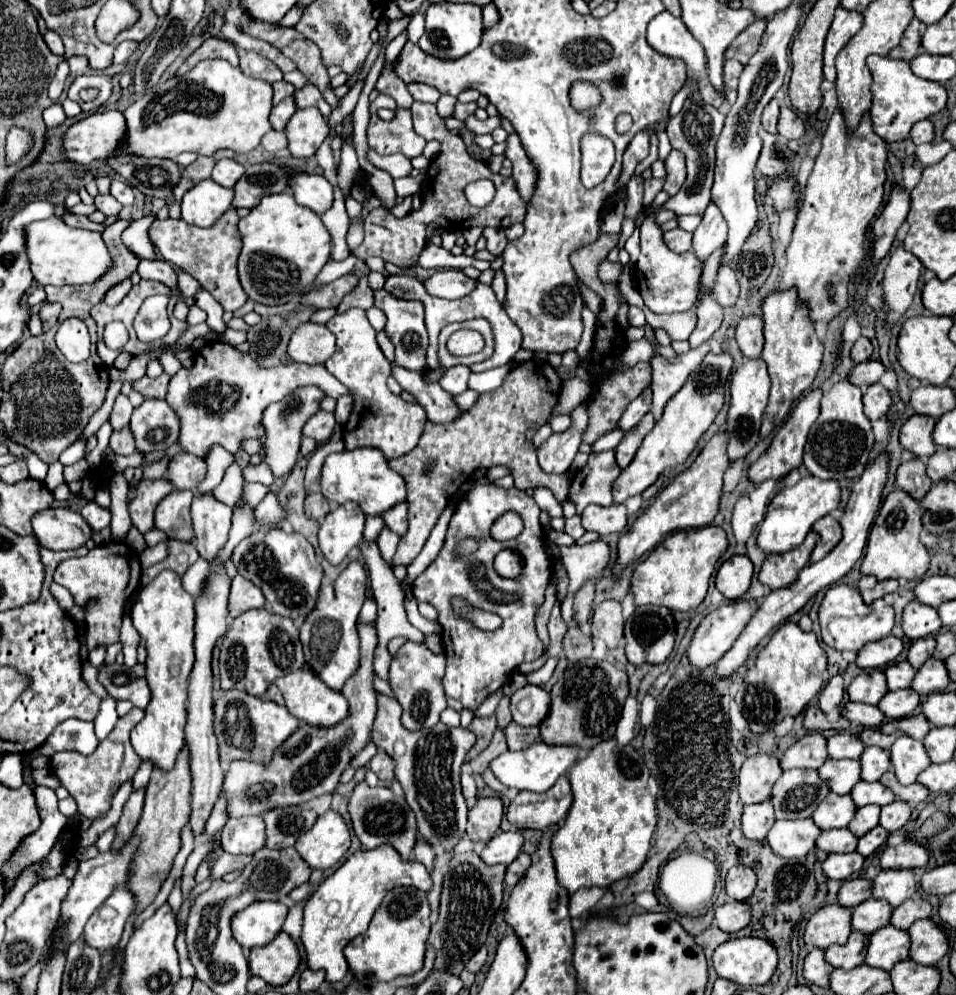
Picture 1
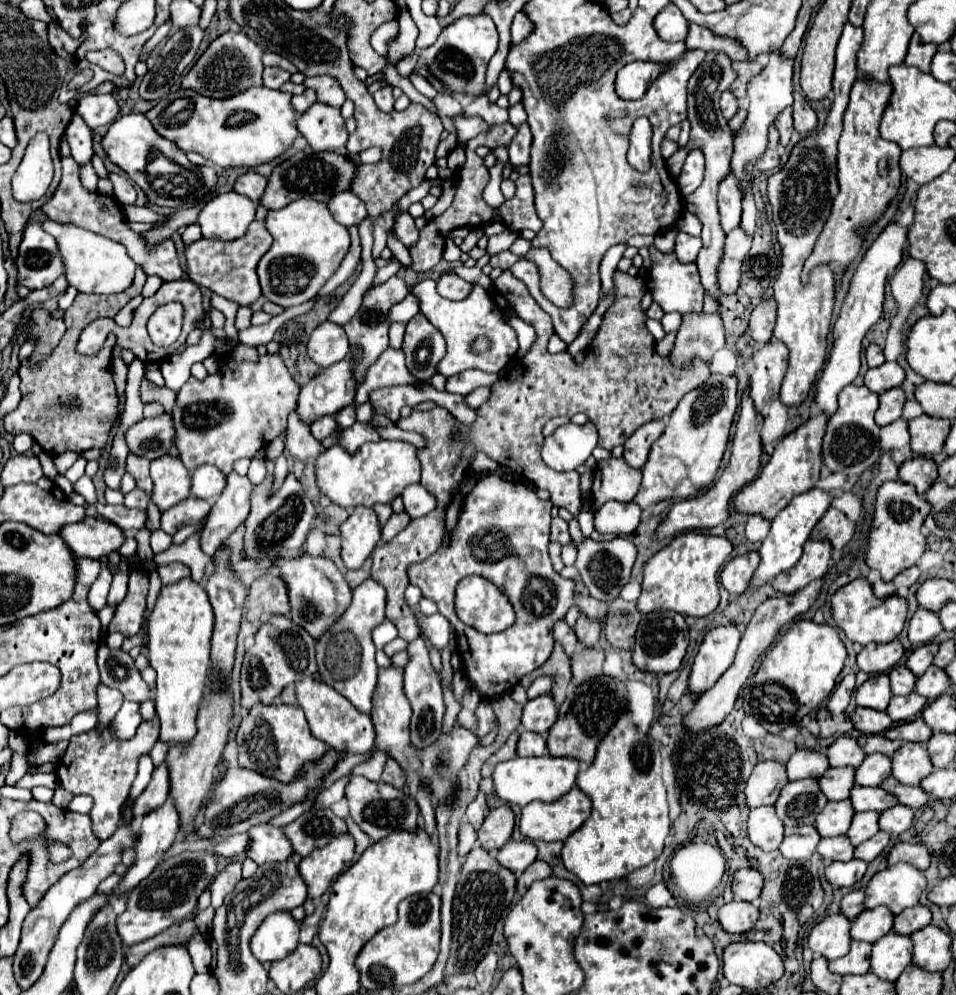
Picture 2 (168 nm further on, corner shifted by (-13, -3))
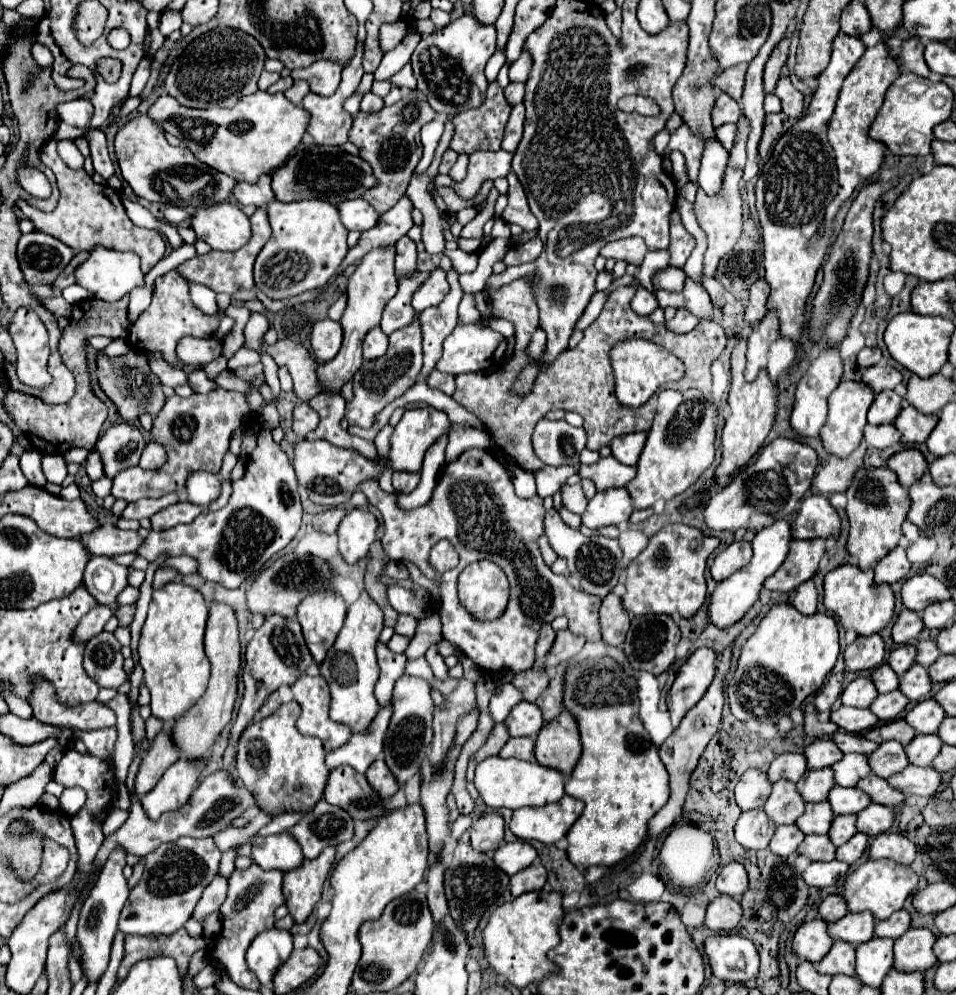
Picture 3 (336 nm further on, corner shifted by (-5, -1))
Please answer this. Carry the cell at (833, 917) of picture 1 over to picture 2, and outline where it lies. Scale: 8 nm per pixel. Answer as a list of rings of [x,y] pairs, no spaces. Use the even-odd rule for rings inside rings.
[[[842,913],[828,915],[816,923],[808,935],[808,947],[828,961],[846,955],[850,951],[850,941],[850,921]]]

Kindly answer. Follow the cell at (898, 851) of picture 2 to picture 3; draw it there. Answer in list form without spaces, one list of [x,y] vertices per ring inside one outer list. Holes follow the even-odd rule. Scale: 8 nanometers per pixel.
[[[900,833],[878,835],[870,845],[870,859],[894,859],[896,863],[910,865],[916,857],[914,843]]]

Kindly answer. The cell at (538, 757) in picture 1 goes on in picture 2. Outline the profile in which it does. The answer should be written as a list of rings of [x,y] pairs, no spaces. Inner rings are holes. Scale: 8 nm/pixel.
[[[546,755],[546,757],[514,757],[514,759],[508,759],[508,761],[502,761],[496,765],[496,769],[492,773],[492,781],[494,781],[496,795],[504,803],[514,803],[514,805],[524,807],[532,801],[544,801],[544,803],[558,801],[572,789],[574,781],[576,781],[576,773],[578,773],[576,759],[550,757],[550,755]]]

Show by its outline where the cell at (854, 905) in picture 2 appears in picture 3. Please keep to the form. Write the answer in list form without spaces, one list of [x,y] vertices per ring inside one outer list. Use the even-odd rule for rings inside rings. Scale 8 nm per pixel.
[[[828,895],[828,897],[820,903],[818,911],[820,911],[820,915],[822,915],[824,921],[834,923],[834,921],[842,919],[842,917],[848,913],[848,907],[846,907],[846,901],[844,901],[842,895]]]

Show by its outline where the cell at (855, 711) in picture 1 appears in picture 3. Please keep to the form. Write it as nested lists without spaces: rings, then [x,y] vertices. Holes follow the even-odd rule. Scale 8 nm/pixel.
[[[840,707],[832,713],[832,721],[850,733],[866,733],[878,725],[878,717],[870,709],[856,709],[856,707]]]

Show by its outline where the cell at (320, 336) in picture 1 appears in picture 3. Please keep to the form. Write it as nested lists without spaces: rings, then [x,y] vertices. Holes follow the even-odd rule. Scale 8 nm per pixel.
[[[332,319],[316,321],[310,333],[310,349],[318,363],[326,363],[336,357],[342,343],[342,327]]]

